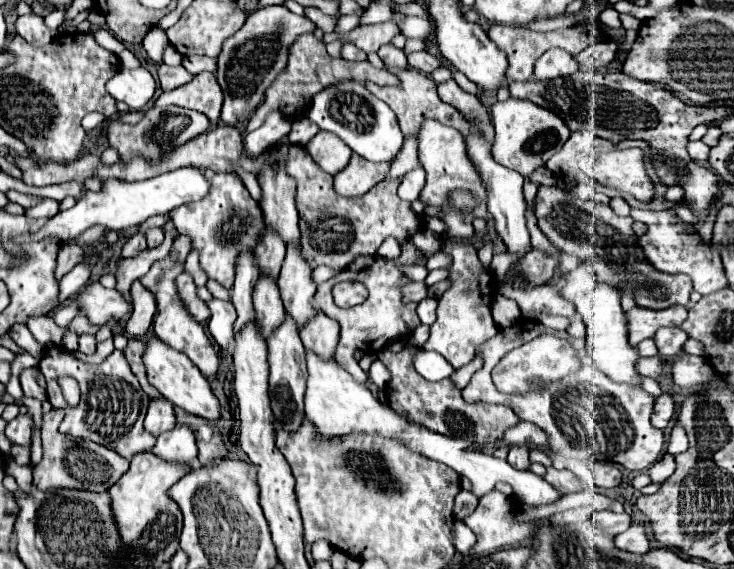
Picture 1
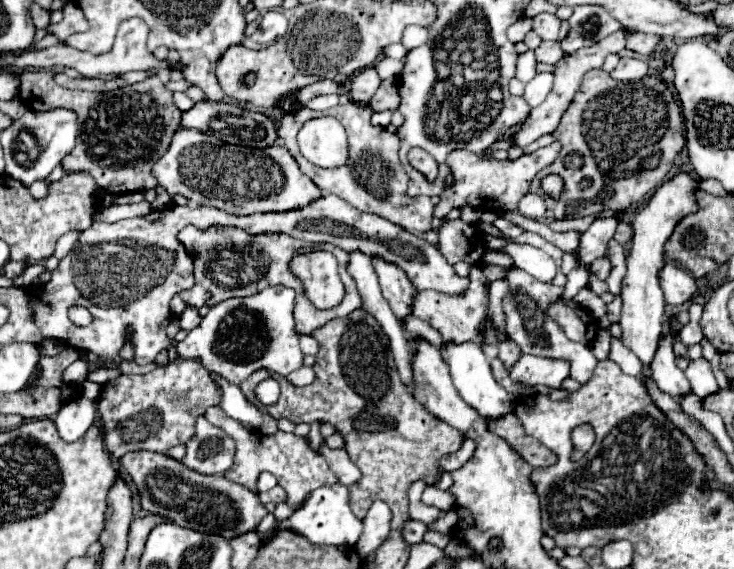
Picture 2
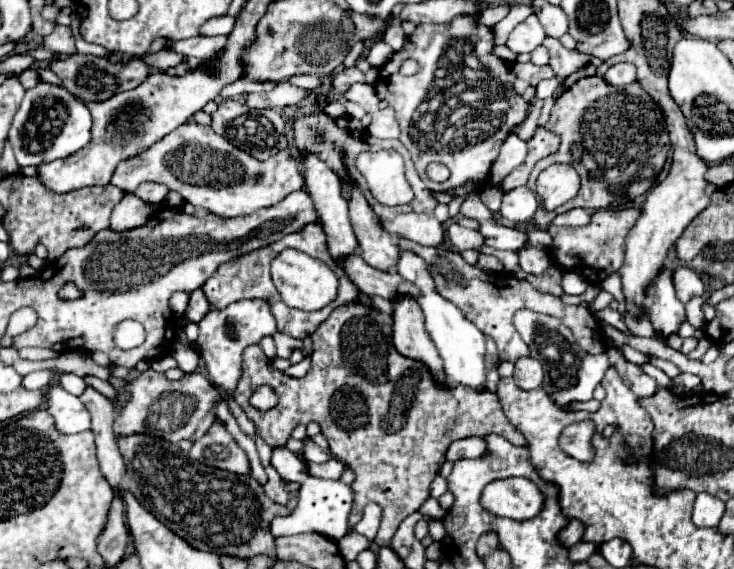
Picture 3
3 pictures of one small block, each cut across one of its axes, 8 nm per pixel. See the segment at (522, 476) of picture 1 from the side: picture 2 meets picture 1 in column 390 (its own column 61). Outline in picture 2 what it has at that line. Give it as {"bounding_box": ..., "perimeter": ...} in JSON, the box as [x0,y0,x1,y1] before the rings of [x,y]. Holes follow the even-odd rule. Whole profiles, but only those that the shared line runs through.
{"bounding_box":[54,398,96,442],"perimeter":[[[88,398],[68,402],[68,406],[64,406],[54,418],[58,426],[58,434],[64,442],[80,440],[94,424],[94,420],[96,420],[96,406],[94,400]]]}

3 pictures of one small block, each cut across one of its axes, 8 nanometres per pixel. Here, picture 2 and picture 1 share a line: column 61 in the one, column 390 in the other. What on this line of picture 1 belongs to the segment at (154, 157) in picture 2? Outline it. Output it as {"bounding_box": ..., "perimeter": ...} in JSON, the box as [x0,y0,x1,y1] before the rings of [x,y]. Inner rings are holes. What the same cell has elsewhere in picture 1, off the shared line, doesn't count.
{"bounding_box":[366,70,470,136],"perimeter":[[[402,70],[402,72],[398,74],[398,80],[400,80],[398,86],[382,86],[382,88],[378,88],[378,86],[372,84],[372,82],[366,82],[366,88],[368,88],[374,96],[378,96],[380,100],[384,100],[384,102],[396,112],[398,122],[400,122],[400,128],[402,128],[402,132],[404,132],[406,136],[408,136],[408,134],[414,134],[414,136],[416,136],[418,130],[420,130],[420,126],[422,126],[422,122],[424,122],[426,118],[439,120],[439,122],[447,126],[454,126],[454,128],[462,132],[462,134],[468,134],[468,132],[470,132],[470,124],[464,120],[464,116],[462,116],[456,108],[444,104],[444,102],[438,98],[438,94],[436,94],[436,82],[434,82],[434,80],[430,80],[428,76],[424,76],[424,74],[416,72],[416,70]]]}

